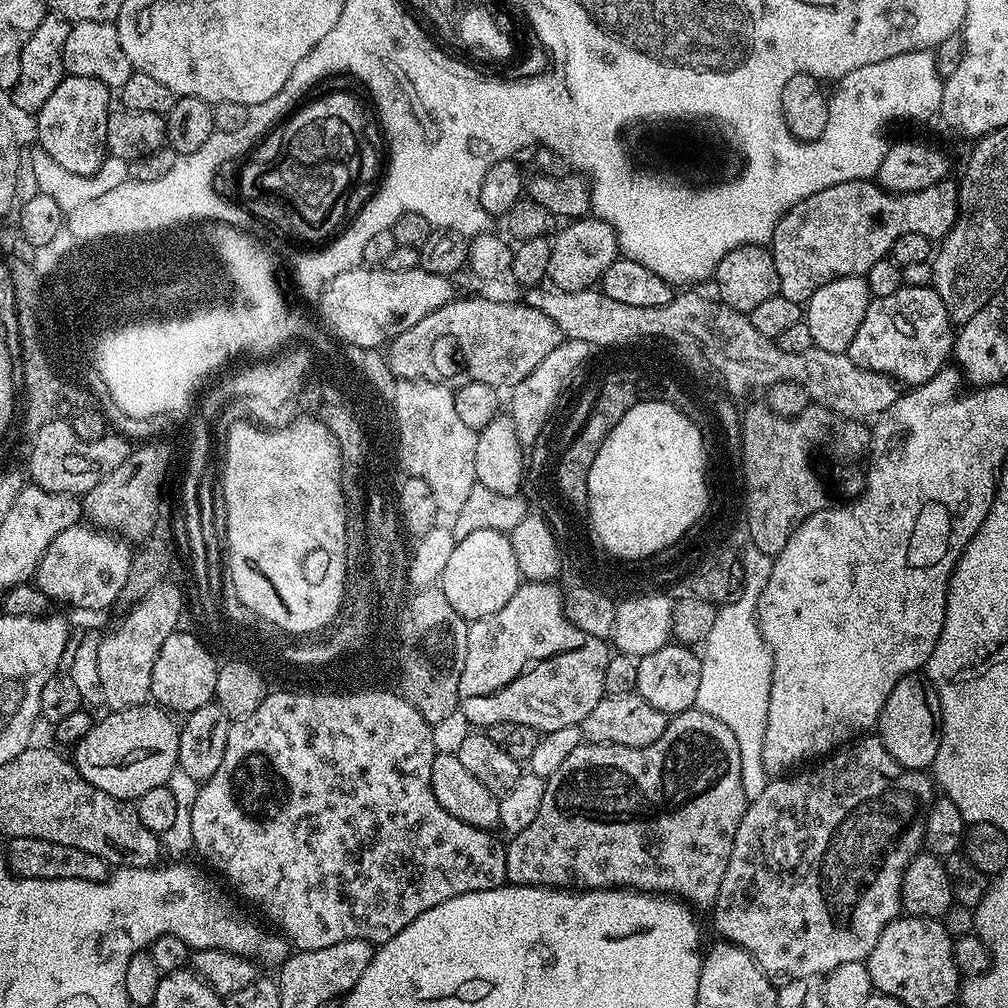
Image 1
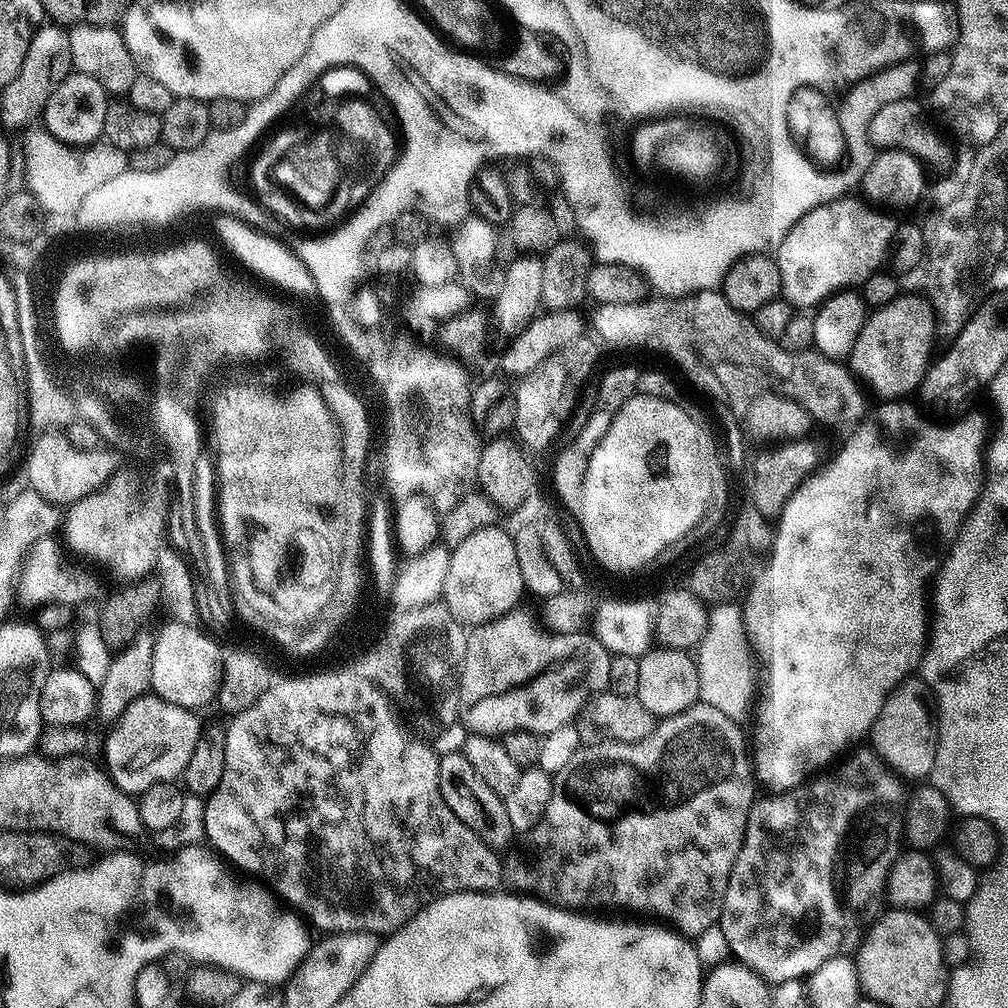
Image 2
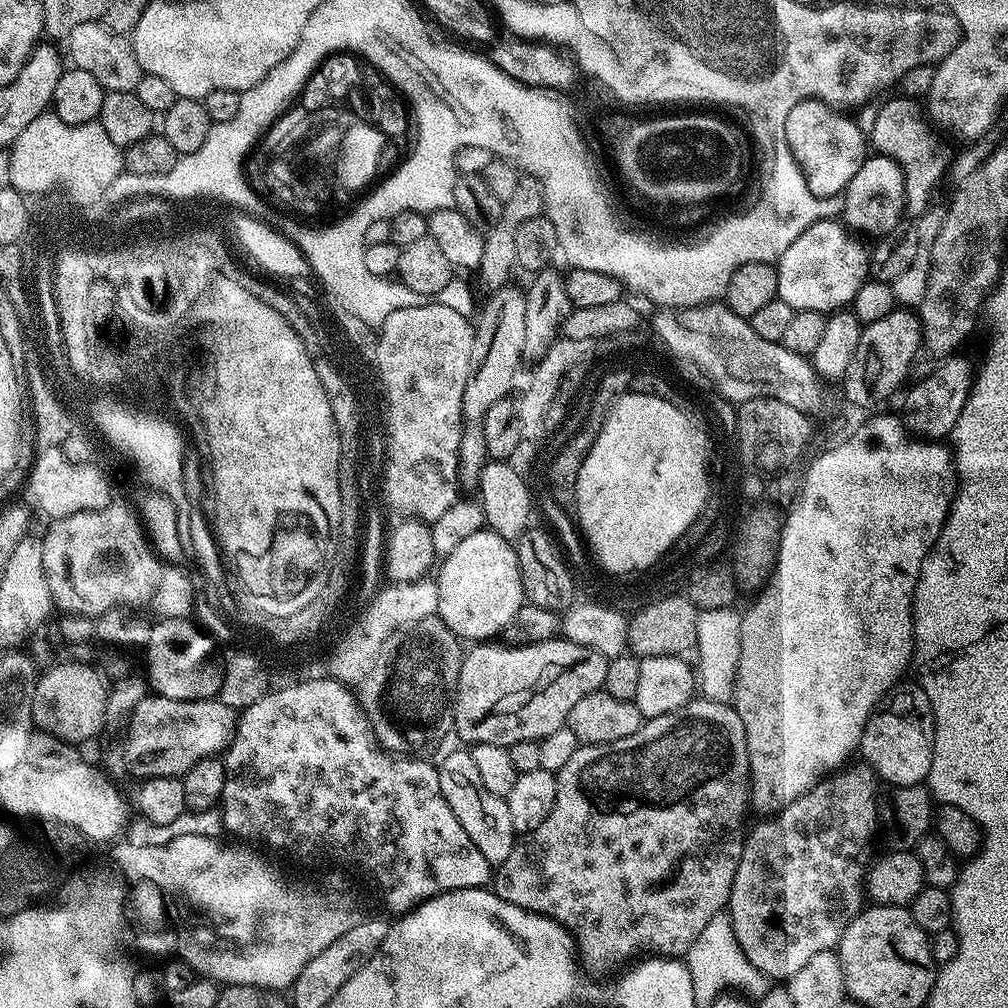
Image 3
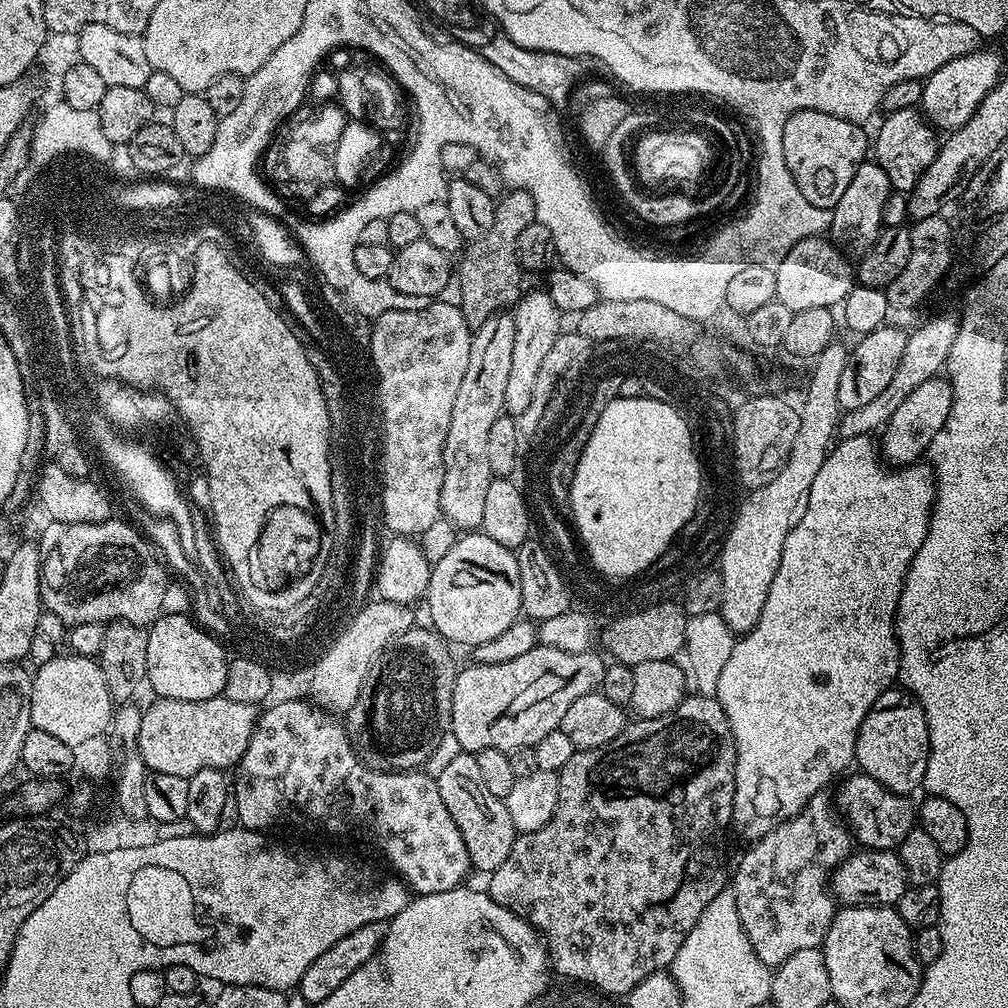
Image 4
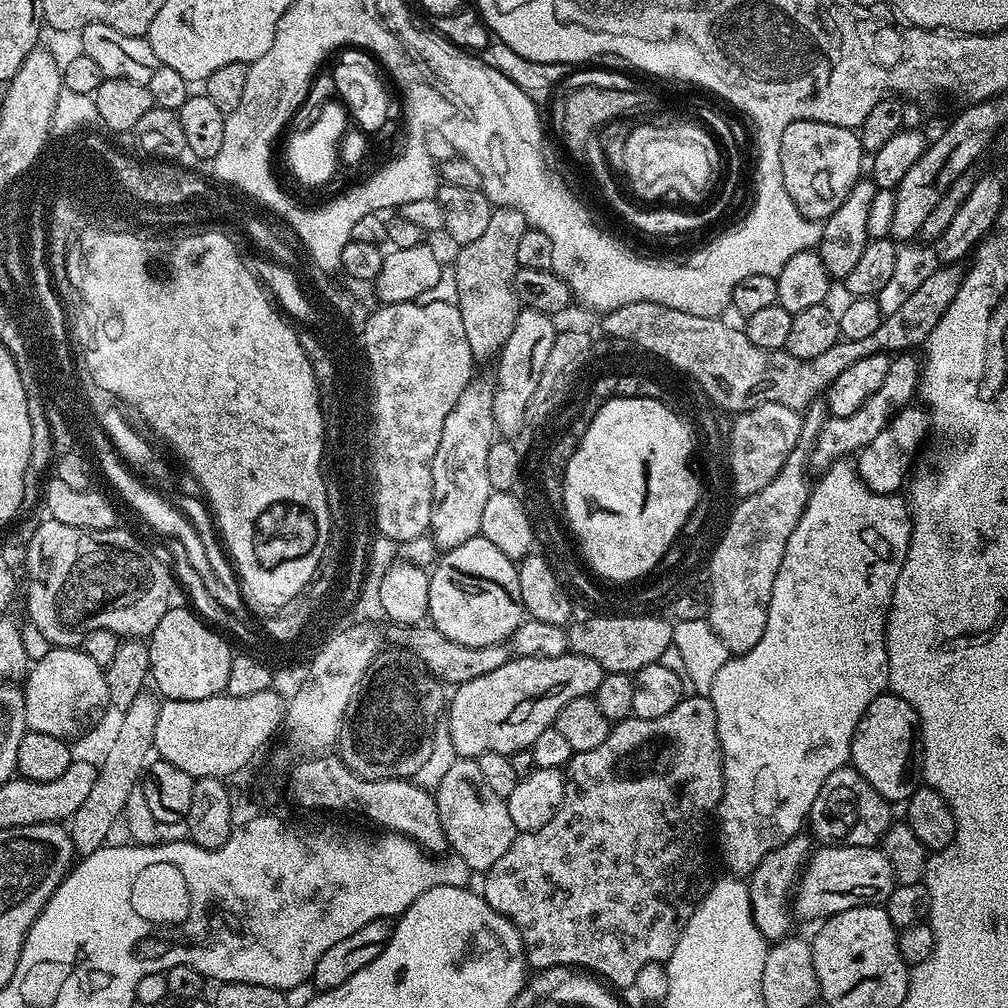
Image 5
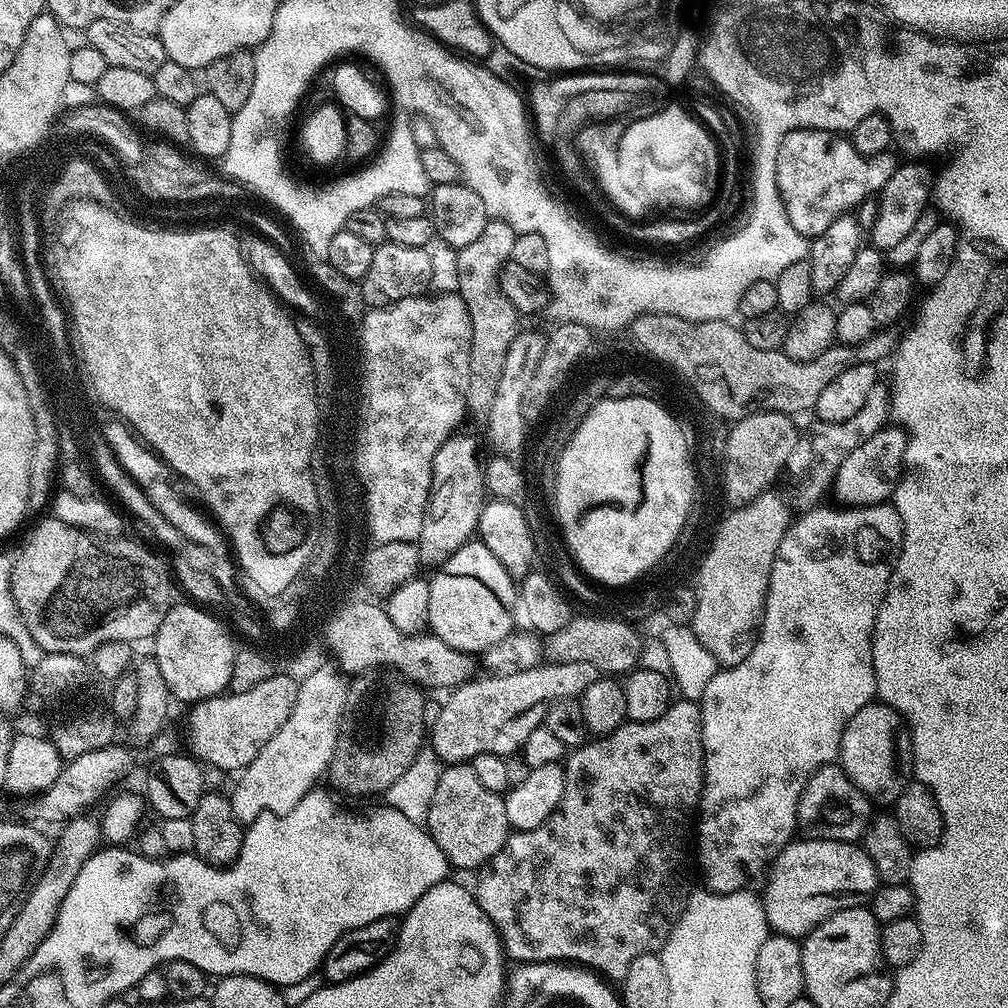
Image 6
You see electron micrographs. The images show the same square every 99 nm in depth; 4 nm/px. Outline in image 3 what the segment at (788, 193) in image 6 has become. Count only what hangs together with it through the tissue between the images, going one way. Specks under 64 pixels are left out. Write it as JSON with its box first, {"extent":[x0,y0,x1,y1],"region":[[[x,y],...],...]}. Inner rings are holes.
{"extent":[784,100,865,196],"region":[[[803,100],[790,110],[785,122],[784,139],[789,142],[790,150],[797,166],[804,175],[806,185],[815,196],[838,196],[845,186],[858,174],[865,162],[864,136],[859,123],[851,115],[824,104],[821,100]]]}

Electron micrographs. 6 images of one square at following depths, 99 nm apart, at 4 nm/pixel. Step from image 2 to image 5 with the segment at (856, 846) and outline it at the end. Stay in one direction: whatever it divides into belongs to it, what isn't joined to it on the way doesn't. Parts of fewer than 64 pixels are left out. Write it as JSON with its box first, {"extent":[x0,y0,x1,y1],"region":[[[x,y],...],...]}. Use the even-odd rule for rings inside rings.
{"extent":[747,835,813,942],"region":[[[807,835],[795,836],[793,840],[788,840],[770,854],[766,854],[766,858],[762,858],[752,875],[747,877],[752,917],[764,939],[769,942],[779,942],[793,931],[794,912],[790,907],[790,901],[813,848],[813,841]]]}

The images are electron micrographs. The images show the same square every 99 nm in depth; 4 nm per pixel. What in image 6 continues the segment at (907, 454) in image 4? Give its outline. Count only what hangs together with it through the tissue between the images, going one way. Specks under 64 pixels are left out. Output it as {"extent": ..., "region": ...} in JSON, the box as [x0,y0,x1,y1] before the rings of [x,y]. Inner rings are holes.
{"extent":[830,426,908,508],"region":[[[885,426],[880,429],[878,434],[874,434],[866,442],[862,442],[862,446],[850,450],[850,454],[846,454],[846,462],[842,462],[842,466],[838,466],[836,481],[832,483],[830,489],[831,495],[833,497],[836,495],[835,503],[845,508],[865,508],[871,504],[882,504],[891,501],[900,477],[904,474],[904,455],[906,454],[907,441],[908,437],[903,428]]]}

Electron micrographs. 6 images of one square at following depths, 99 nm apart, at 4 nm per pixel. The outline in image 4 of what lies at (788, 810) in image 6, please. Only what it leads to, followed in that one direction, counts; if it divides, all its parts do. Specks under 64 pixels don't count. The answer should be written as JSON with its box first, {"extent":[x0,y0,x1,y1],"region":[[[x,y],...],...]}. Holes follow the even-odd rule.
{"extent":[714,436,936,842],"region":[[[872,436],[843,437],[822,462],[822,470],[818,470],[814,478],[814,486],[810,486],[806,514],[802,514],[802,522],[798,522],[798,526],[790,530],[784,543],[782,562],[778,566],[778,574],[774,574],[774,582],[770,582],[770,590],[766,594],[766,606],[762,606],[762,614],[756,625],[749,632],[743,633],[730,650],[730,658],[726,658],[726,666],[722,666],[722,678],[718,680],[714,697],[730,722],[730,730],[734,734],[736,743],[734,810],[731,827],[742,839],[748,840],[747,842],[761,840],[782,822],[794,818],[803,810],[810,797],[827,789],[829,787],[827,784],[832,779],[835,781],[845,771],[843,768],[848,763],[851,765],[855,761],[858,730],[866,714],[872,711],[874,702],[878,702],[880,695],[897,683],[900,674],[900,643],[896,637],[896,611],[910,562],[928,533],[934,501],[936,501],[936,477],[932,475],[931,467],[924,462],[885,466],[878,455],[877,441]]]}

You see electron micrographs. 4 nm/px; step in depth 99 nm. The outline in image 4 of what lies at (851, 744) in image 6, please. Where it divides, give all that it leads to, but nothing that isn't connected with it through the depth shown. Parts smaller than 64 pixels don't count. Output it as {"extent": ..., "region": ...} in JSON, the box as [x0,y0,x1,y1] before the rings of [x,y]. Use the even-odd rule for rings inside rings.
{"extent":[855,686,930,794],"region":[[[893,686],[874,702],[872,711],[866,714],[856,739],[855,763],[859,771],[882,782],[892,792],[912,794],[924,783],[930,754],[930,734],[926,714],[911,692]]]}

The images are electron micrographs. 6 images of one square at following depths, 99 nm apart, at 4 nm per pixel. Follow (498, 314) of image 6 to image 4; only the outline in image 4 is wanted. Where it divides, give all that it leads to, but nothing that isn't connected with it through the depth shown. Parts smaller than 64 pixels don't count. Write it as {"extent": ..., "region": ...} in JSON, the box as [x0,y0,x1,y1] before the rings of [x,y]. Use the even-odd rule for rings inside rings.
{"extent":[456,189,536,330],"region":[[[511,189],[507,191],[496,203],[494,223],[482,238],[471,241],[467,248],[461,253],[456,266],[456,279],[461,285],[462,302],[459,306],[463,318],[469,328],[475,330],[479,328],[488,318],[494,314],[501,313],[510,307],[513,307],[522,295],[520,288],[520,276],[522,269],[520,260],[517,258],[518,235],[526,230],[526,226],[535,223],[536,207],[534,200],[530,197],[528,191],[520,189]]]}

